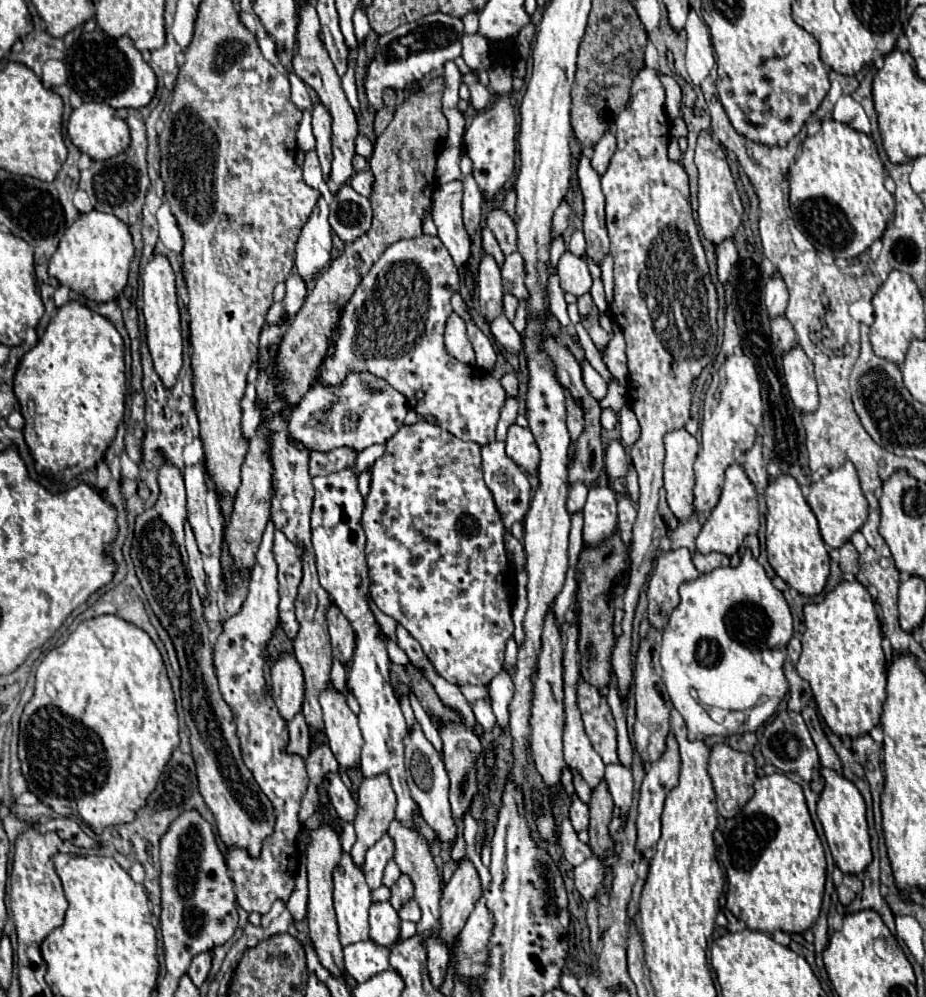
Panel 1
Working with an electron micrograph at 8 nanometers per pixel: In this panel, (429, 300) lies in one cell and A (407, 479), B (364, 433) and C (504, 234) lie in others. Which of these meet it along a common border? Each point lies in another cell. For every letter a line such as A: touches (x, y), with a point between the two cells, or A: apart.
A: touches (457, 436)
B: touches (363, 373)
C: apart

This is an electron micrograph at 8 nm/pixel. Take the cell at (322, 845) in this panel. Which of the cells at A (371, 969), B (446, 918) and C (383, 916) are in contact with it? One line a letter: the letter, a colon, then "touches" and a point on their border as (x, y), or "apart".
A: touches (344, 961)
B: apart
C: apart

